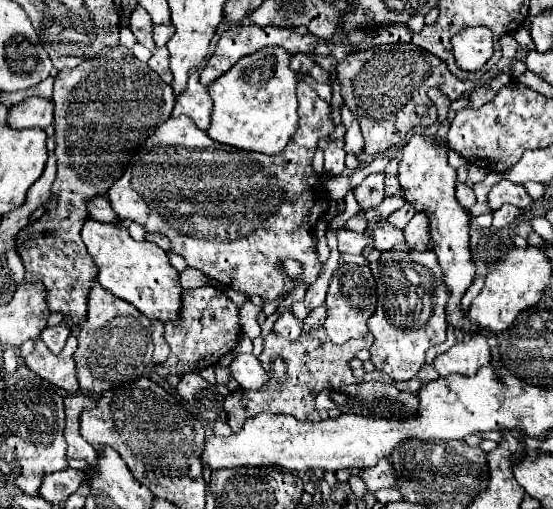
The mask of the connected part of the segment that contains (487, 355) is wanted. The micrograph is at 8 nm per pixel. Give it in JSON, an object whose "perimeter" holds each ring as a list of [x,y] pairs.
{"perimeter":[[[482,333],[466,337],[464,343],[456,343],[450,351],[434,359],[434,367],[438,369],[440,377],[446,377],[450,373],[474,375],[482,365],[488,363],[492,363],[492,351],[488,337]]]}

